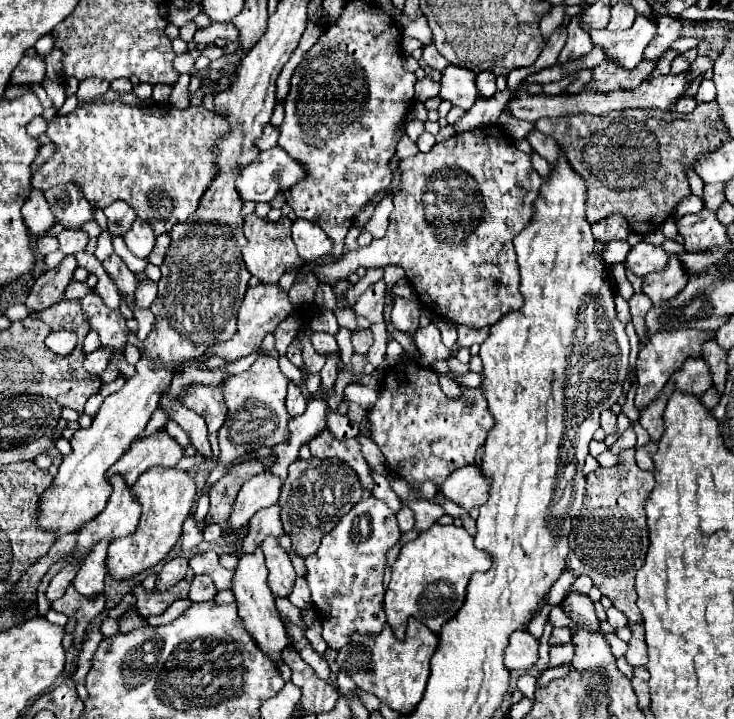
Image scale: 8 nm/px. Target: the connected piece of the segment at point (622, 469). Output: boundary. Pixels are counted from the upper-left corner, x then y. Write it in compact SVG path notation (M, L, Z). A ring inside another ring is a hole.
M634 448L618 454L618 464L612 468L598 468L586 476L586 494L582 514L572 522L572 542L566 566L576 576L588 574L594 586L622 610L628 622L640 622L642 614L636 606L634 576L644 564L648 550L648 528L644 514L644 500L654 488L654 478L634 462Z

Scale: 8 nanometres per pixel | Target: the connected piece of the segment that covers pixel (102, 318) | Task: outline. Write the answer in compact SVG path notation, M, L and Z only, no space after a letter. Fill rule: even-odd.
M94 292L80 298L80 306L88 318L90 330L100 336L100 348L112 352L110 362L124 364L124 348L128 344L128 326L126 318L118 310L110 310L100 296Z

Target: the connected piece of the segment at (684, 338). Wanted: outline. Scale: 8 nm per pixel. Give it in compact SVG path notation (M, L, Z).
M680 328L680 330L664 330L664 332L656 332L652 336L652 340L642 346L640 354L638 354L638 362L636 362L636 372L638 372L638 390L636 390L636 398L634 398L634 406L640 412L644 406L648 406L648 402L652 402L658 392L664 388L664 384L668 382L668 378L682 366L682 362L688 356L698 356L702 350L702 342L714 338L714 332L704 332L704 330L692 330L692 328Z

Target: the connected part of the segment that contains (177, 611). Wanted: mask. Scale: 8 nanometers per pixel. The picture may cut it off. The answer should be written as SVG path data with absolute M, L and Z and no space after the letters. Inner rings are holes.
M190 599L176 600L162 615L147 617L147 624L152 627L168 624L180 616L192 603Z

